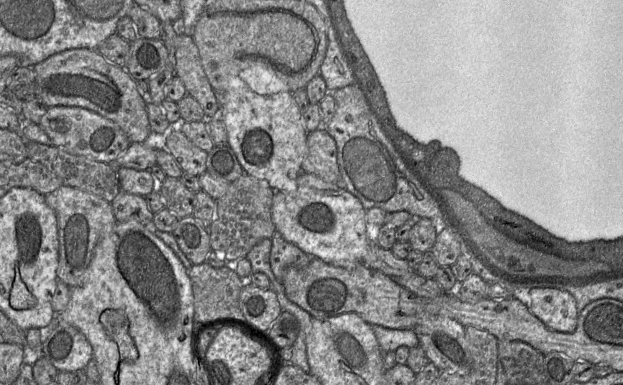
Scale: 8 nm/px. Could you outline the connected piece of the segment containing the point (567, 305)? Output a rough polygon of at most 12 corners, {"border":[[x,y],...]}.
{"border":[[531,288],[529,309],[552,330],[572,333],[579,315],[567,291]]}

